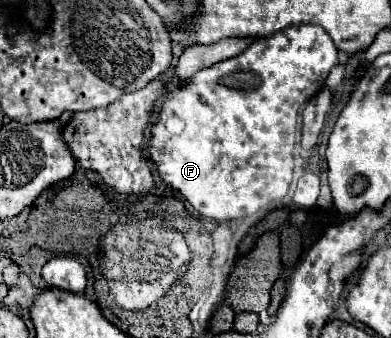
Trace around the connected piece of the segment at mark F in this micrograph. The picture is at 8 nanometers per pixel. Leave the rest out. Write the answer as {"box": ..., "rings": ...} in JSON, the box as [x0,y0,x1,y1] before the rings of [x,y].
{"box":[148,26,338,222],"rings":[[[290,26],[286,30],[280,30],[268,38],[260,38],[254,40],[242,54],[228,58],[224,62],[218,62],[210,68],[204,68],[200,72],[196,72],[188,84],[184,88],[178,88],[174,92],[170,92],[170,98],[164,102],[160,114],[158,114],[158,122],[152,128],[152,140],[148,146],[148,152],[152,156],[152,160],[158,166],[158,174],[162,176],[162,180],[166,184],[170,184],[174,190],[178,190],[192,206],[194,210],[204,216],[204,218],[212,218],[218,222],[228,222],[228,220],[236,220],[236,218],[244,218],[244,216],[252,216],[254,212],[258,212],[262,206],[280,200],[288,194],[290,182],[292,182],[292,150],[294,150],[294,142],[296,142],[296,116],[298,110],[316,94],[320,92],[320,88],[324,88],[324,82],[330,74],[330,70],[338,66],[338,48],[334,46],[330,34],[320,28],[320,26]]]}

